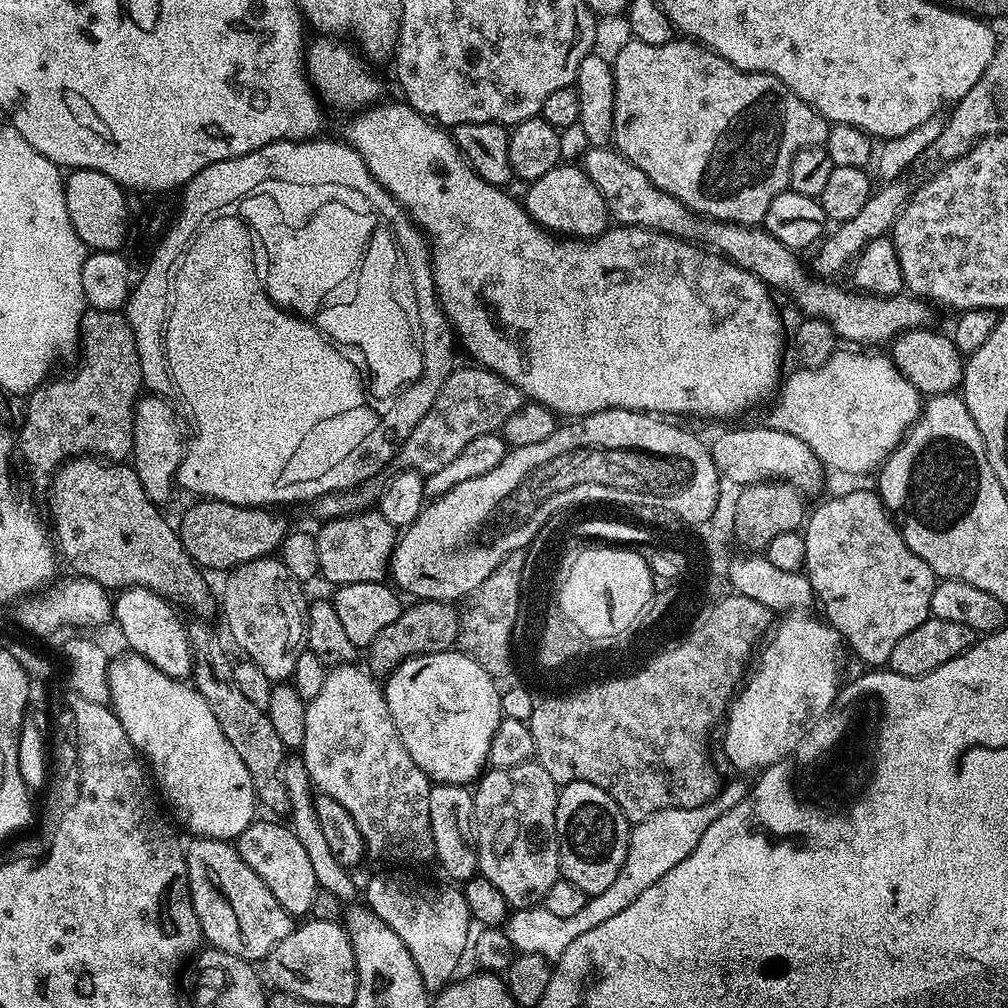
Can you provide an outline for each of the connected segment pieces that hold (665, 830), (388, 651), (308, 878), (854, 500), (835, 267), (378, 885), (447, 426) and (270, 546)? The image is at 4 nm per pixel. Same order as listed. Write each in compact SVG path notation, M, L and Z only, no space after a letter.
M736 780L733 784L725 783L716 797L708 804L694 806L693 808L667 808L658 810L650 814L650 818L639 821L631 829L628 837L628 849L626 850L626 862L622 862L622 870L618 870L618 878L602 890L602 894L590 896L586 906L578 910L578 914L573 914L570 918L554 918L550 910L542 906L534 908L518 908L509 915L506 921L506 931L513 949L517 953L539 954L545 957L549 962L555 962L560 959L560 955L578 938L578 934L586 934L586 930L594 930L594 926L602 926L614 914L626 910L638 894L645 892L662 874L670 874L674 866L685 863L688 857L695 853L698 842L704 840L707 828L710 822L722 818L726 810L734 810L738 802L742 802L748 797L749 785Z
M421 600L412 602L405 607L390 626L378 633L378 638L369 644L366 649L368 655L367 671L377 677L387 677L404 660L415 656L425 656L435 652L449 651L456 644L458 626L460 625L460 612L455 603L446 600Z
M257 818L245 830L241 836L236 837L234 843L242 862L258 874L266 882L270 894L278 898L278 902L294 918L304 918L312 911L314 894L317 890L316 879L314 878L314 869L310 867L310 857L307 856L306 850L302 847L302 842L292 833L291 827L284 828L275 819L263 820Z
M872 490L844 492L818 505L813 512L811 509L802 535L806 542L803 571L812 583L815 599L824 607L823 615L827 623L835 628L851 655L853 652L858 659L868 664L887 665L890 650L898 646L898 641L906 638L914 626L922 626L922 622L929 619L932 611L930 598L938 583L934 570L930 570L922 558L915 556L910 546L906 546L895 519L880 501L879 495Z
M908 178L892 180L877 187L866 202L866 206L862 206L862 210L858 210L858 214L854 214L854 218L837 223L833 227L836 229L833 232L831 229L819 241L818 247L815 249L815 252L817 251L816 257L812 260L813 269L811 268L811 271L820 278L836 278L836 275L844 267L845 271L871 240L879 236L888 236L891 233L893 226L896 225L896 219L899 218L901 210L908 204L908 199L912 196L913 191L914 184L911 184Z
M376 876L365 888L364 885L362 888L362 900L363 896L365 900L363 903L374 915L382 918L382 922L386 922L386 926L390 926L390 930L394 930L394 934L402 938L402 946L410 950L410 958L414 960L414 966L422 978L422 986L429 994L440 992L453 983L457 975L455 972L459 970L464 956L466 960L466 953L470 948L468 927L473 927L472 915L466 906L463 891L456 886L448 887L452 888L411 888L410 885L403 884L396 876Z
M453 367L448 377L442 382L430 410L426 410L426 414L416 423L414 430L410 430L410 434L400 446L398 464L401 469L412 469L422 477L434 474L434 470L442 470L442 466L446 466L455 456L462 454L465 446L473 438L478 438L478 434L503 429L506 418L510 418L510 414L517 412L526 403L525 396L510 382L506 382L500 376L488 371L487 368L471 367Z
M200 498L180 516L180 541L195 564L201 569L224 568L231 570L251 560L272 556L289 534L290 525L283 511L268 506L243 508L230 502Z

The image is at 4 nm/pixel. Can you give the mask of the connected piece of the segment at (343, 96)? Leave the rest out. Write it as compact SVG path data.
M320 34L316 38L306 48L306 71L312 83L312 91L316 93L321 105L329 109L337 108L347 114L356 114L373 107L381 99L380 80L368 69L369 61L351 43L343 44L340 41L343 39L328 34Z

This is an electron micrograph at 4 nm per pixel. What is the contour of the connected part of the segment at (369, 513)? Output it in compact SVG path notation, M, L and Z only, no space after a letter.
M365 510L362 512L354 512L351 516L340 516L337 520L326 520L319 525L320 529L315 529L316 545L318 546L318 566L320 567L320 576L328 579L332 586L341 584L353 584L354 582L374 582L375 580L383 581L390 572L390 561L392 559L392 551L396 549L396 541L398 539L398 528L392 525L383 517L382 513L377 510Z

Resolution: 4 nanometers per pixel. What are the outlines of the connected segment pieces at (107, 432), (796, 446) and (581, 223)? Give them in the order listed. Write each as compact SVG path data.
M85 311L80 323L79 356L80 365L69 376L49 378L26 397L28 409L20 436L18 432L18 456L36 476L51 477L64 461L85 454L99 454L108 462L124 462L131 457L136 401L142 396L142 366L138 366L138 346L134 346L134 334L123 311Z
M775 426L763 427L732 428L722 433L716 441L711 441L712 457L721 477L735 486L778 479L793 484L805 494L818 491L824 484L826 469L814 450L810 450L810 446L794 434L783 432Z
M561 162L554 165L546 170L546 174L542 174L542 178L531 181L527 188L528 193L522 196L524 209L534 223L549 233L589 241L593 236L603 236L609 227L608 207L602 194L598 194L598 186L594 186L583 167L575 163Z

